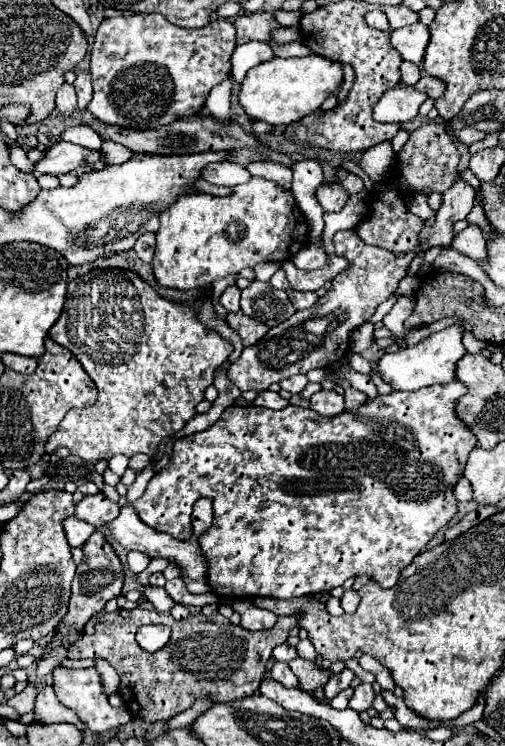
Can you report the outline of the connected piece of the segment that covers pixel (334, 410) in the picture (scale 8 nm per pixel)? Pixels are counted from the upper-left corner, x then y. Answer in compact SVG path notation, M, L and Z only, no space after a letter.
M319 390L317 394L311 396L311 410L319 412L321 416L337 416L345 410L343 406L343 396L337 394L335 390Z

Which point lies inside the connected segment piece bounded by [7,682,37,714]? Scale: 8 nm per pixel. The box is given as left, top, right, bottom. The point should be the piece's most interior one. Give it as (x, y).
(23, 703)

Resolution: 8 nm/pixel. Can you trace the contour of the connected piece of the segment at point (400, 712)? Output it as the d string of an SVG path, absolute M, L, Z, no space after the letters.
M383 692L383 696L385 696L387 704L393 704L395 706L395 718L399 720L401 726L405 726L405 728L425 728L425 726L431 726L433 728L435 726L435 722L429 722L429 720L417 716L413 710L409 710L405 706L403 698L397 698L391 692Z

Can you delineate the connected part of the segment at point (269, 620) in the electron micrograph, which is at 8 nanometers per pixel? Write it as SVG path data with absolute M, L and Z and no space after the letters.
M235 600L233 610L241 614L241 628L245 630L267 630L277 622L273 612L257 608L251 600Z

